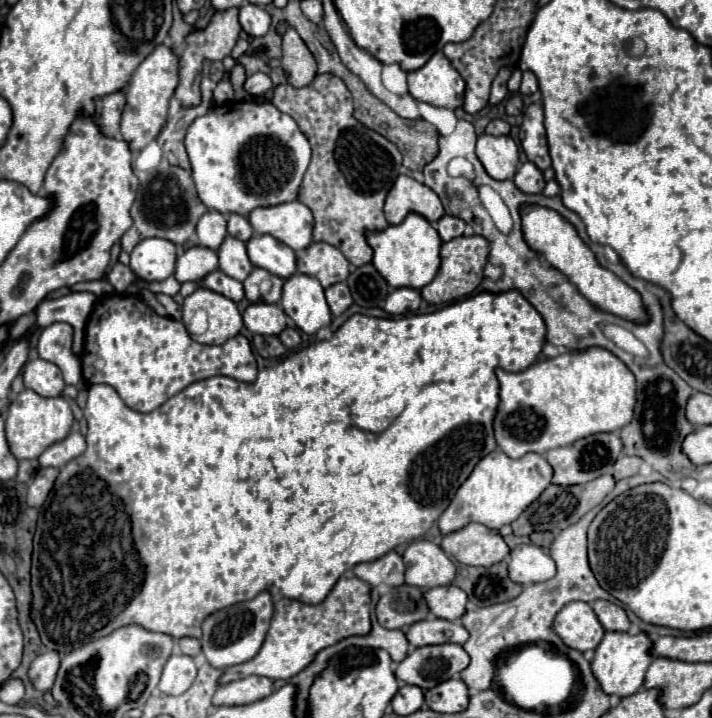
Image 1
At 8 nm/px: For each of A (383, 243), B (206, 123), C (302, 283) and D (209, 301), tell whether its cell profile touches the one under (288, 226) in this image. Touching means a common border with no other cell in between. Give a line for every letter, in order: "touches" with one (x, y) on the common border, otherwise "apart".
A: apart
B: touches (271, 206)
C: apart
D: apart

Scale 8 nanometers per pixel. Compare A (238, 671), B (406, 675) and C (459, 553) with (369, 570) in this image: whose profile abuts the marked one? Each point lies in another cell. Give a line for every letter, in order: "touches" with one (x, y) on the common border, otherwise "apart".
A: touches (364, 581)
B: apart
C: apart

